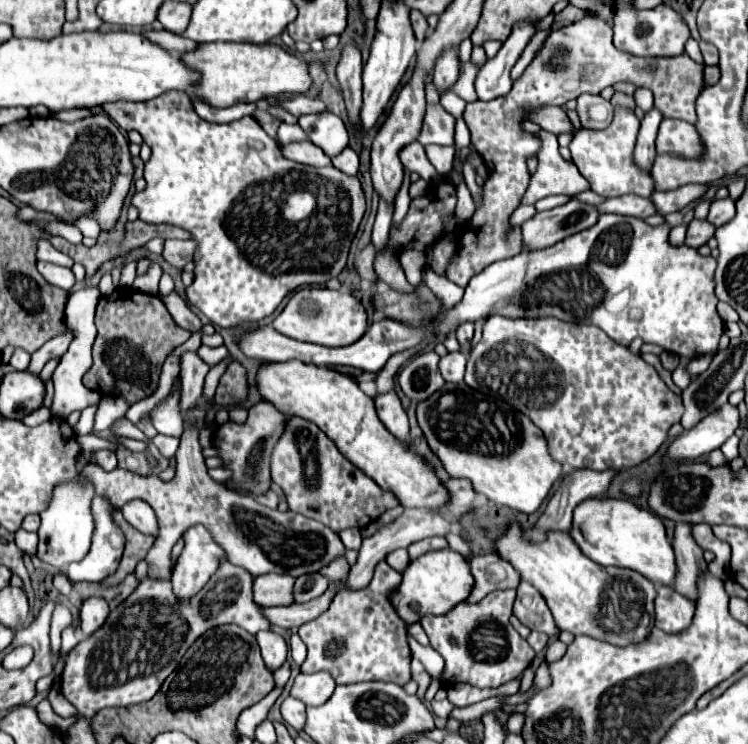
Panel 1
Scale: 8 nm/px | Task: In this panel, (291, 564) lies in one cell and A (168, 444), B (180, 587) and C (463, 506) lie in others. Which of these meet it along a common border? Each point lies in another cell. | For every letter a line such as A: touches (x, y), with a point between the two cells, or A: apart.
A: touches (178, 446)
B: touches (211, 536)
C: apart

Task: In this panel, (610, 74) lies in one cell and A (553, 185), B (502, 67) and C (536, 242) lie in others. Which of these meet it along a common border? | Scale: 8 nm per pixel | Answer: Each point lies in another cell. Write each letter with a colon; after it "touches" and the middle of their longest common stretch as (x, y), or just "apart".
A: touches (526, 190)
B: touches (496, 97)
C: touches (522, 238)

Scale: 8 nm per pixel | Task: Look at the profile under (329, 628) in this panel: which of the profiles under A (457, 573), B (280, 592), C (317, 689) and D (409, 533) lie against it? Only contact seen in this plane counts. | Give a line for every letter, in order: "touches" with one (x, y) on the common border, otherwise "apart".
A: touches (393, 605)
B: apart
C: touches (319, 671)
D: touches (369, 581)

